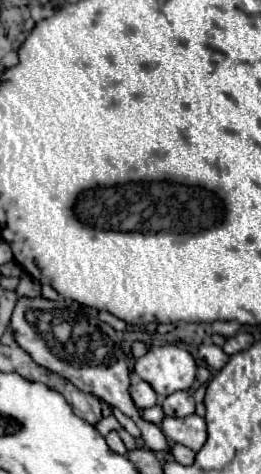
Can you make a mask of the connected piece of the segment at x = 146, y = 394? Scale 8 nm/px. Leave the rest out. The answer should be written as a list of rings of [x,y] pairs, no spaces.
[[[137,381],[135,385],[131,385],[131,397],[133,397],[133,403],[137,405],[137,409],[147,409],[157,403],[155,391],[145,381]]]

